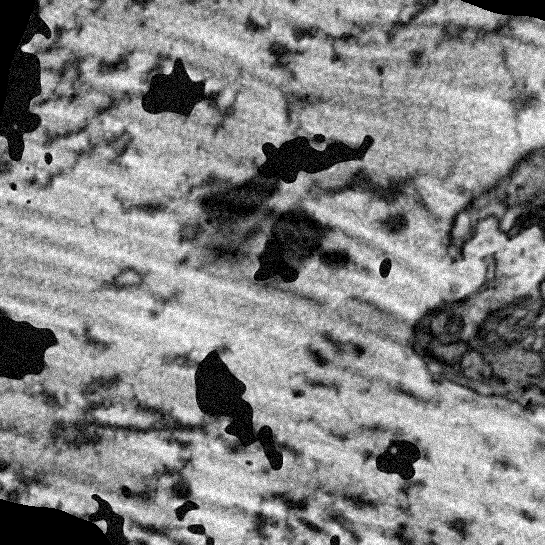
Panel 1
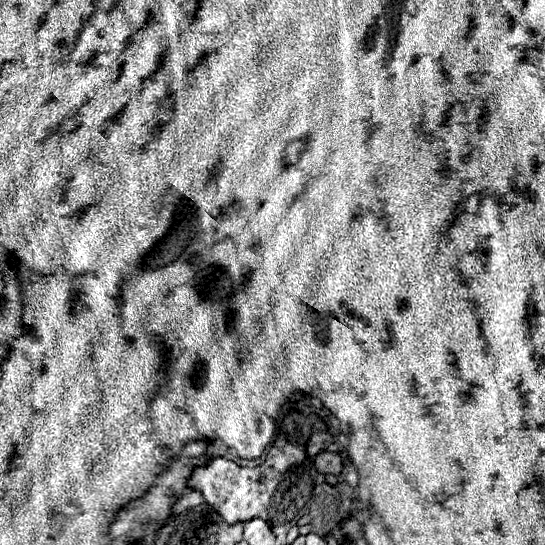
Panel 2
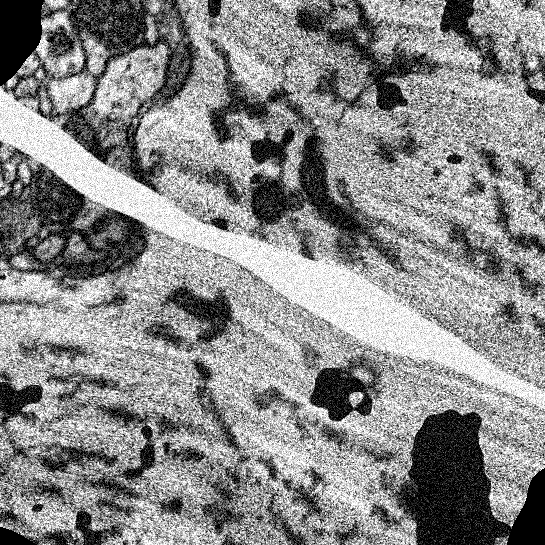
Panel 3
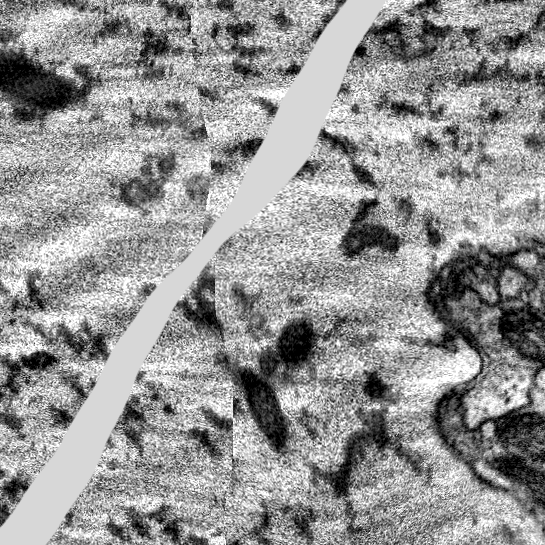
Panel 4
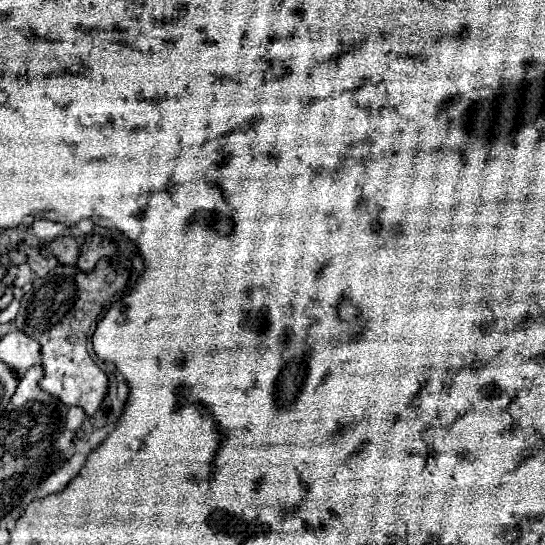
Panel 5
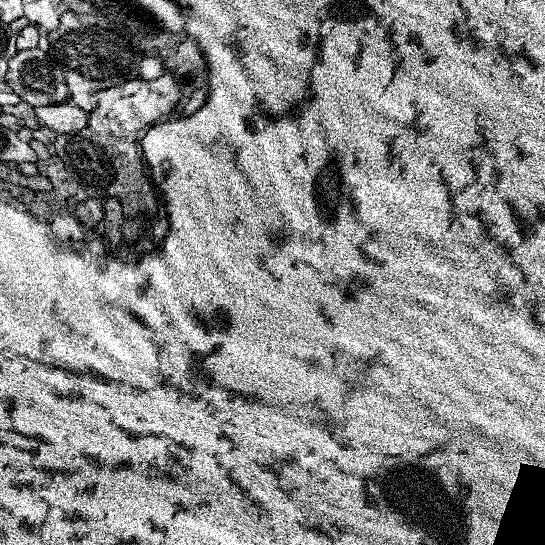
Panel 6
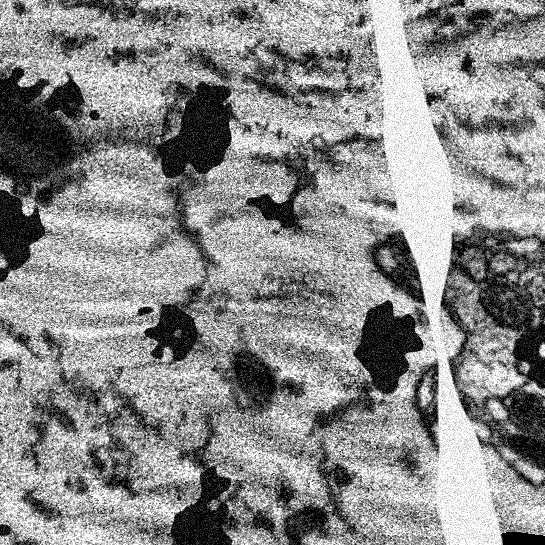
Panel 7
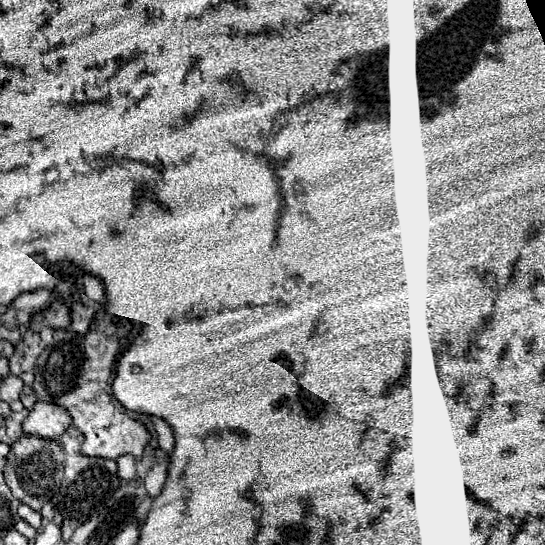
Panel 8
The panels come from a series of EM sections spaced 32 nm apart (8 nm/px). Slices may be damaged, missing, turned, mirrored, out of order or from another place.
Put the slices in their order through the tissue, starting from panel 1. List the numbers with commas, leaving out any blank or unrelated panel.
1, 2, 3, 4, 5, 6, 7, 8

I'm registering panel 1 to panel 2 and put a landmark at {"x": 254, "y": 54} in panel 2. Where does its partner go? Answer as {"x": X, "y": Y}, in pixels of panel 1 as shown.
{"x": 38, "y": 218}

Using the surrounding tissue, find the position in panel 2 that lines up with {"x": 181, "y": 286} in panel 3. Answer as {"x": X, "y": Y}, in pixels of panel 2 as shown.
{"x": 312, "y": 342}

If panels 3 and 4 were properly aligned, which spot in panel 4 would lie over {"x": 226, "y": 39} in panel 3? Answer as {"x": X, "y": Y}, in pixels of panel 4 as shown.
{"x": 409, "y": 472}

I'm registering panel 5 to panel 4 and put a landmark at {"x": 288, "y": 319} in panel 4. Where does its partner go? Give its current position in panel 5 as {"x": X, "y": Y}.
{"x": 266, "y": 302}

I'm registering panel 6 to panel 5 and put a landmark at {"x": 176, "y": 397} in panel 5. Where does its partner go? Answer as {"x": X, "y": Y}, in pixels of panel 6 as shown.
{"x": 249, "y": 116}

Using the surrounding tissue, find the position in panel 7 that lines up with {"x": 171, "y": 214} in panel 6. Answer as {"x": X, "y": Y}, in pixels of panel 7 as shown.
{"x": 388, "y": 279}

